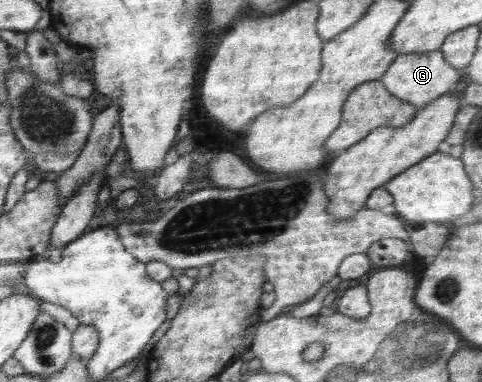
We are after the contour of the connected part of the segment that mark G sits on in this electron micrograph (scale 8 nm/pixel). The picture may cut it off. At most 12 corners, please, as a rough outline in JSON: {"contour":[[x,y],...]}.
{"contour":[[440,50],[399,55],[380,80],[417,110],[463,73]]}

